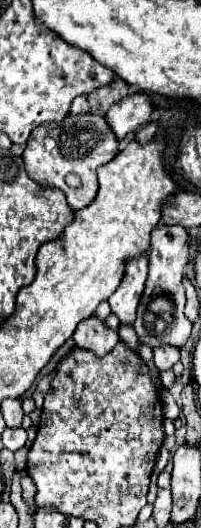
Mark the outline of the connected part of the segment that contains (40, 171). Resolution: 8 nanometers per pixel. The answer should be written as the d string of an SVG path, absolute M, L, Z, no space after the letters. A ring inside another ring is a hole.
M84 113L84 115L66 115L62 123L44 123L36 127L26 143L22 159L26 173L32 181L36 181L42 189L60 189L66 195L68 205L76 211L92 203L98 191L96 169L112 161L116 153L118 153L118 139L114 137L106 119L94 113ZM70 173L80 177L82 181L80 187L74 189L66 185L66 175Z

